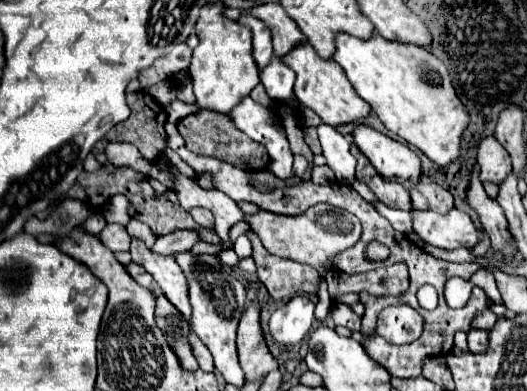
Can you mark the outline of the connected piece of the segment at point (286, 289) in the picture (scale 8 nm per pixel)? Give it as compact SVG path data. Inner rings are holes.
M248 229L244 235L252 243L252 259L256 263L256 275L260 277L262 285L268 289L274 301L280 301L296 293L318 291L320 273L314 267L270 255L252 229Z

